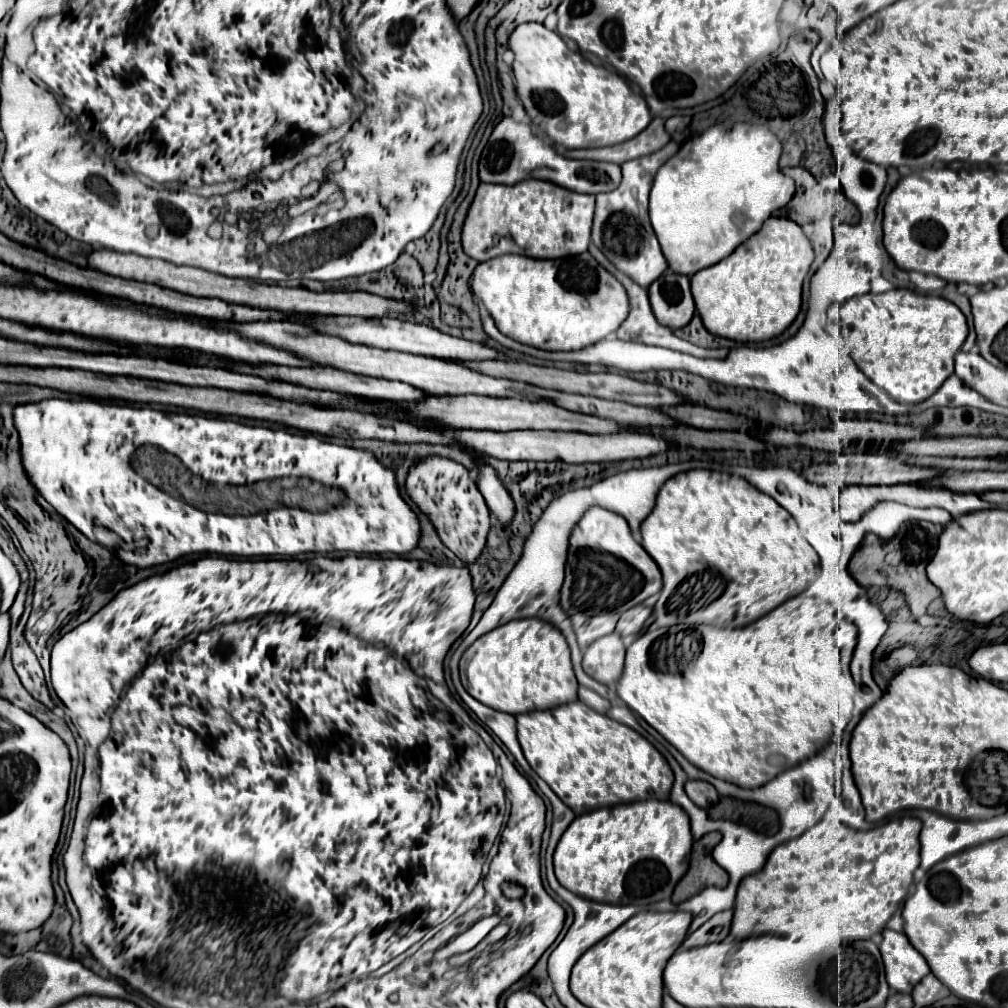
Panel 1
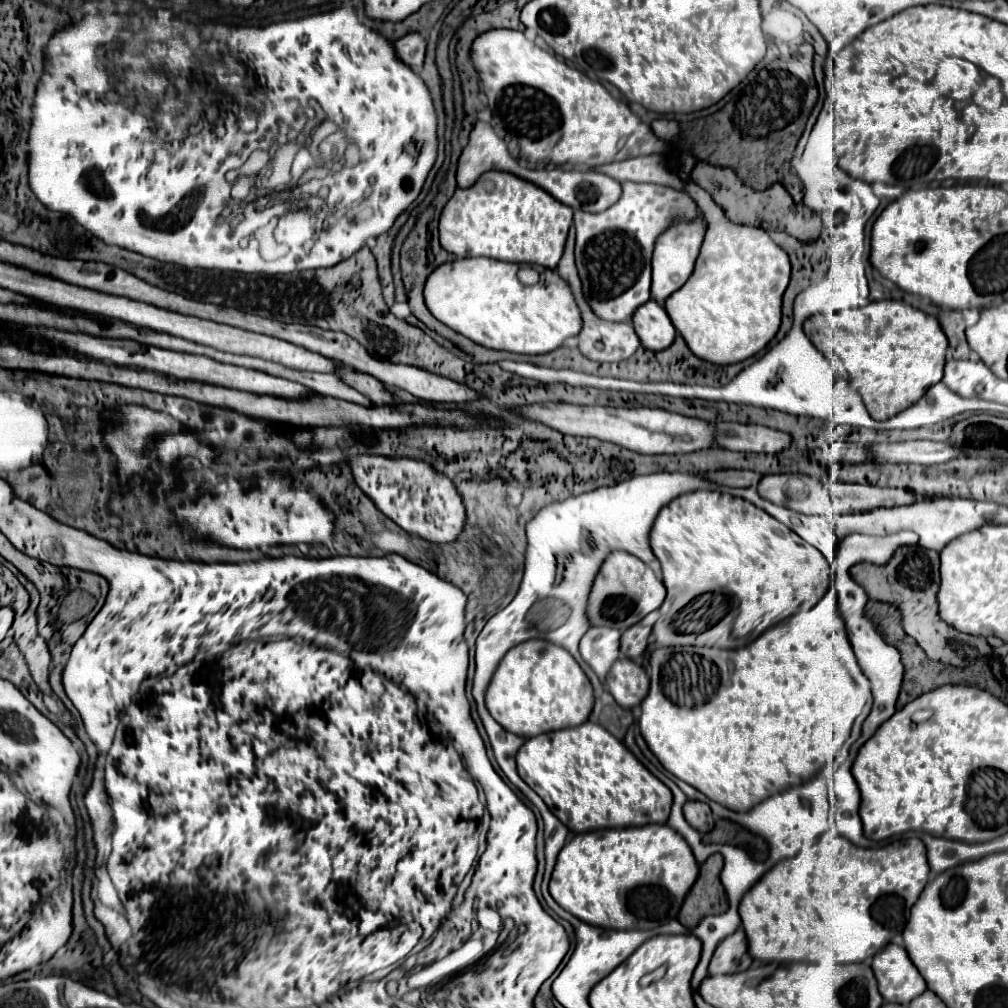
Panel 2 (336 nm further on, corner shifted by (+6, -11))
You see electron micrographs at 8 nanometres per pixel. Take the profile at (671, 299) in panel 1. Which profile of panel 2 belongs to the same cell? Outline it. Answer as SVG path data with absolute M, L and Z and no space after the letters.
M648 300L644 306L640 306L634 316L634 330L640 338L640 344L646 350L666 350L676 336L676 330L670 322L670 316L666 314L664 306L656 300Z

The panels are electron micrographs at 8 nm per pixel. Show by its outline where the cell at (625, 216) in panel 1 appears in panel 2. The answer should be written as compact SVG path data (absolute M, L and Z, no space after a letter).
M624 182L620 200L600 214L574 212L576 268L592 312L608 322L630 320L636 308L650 300L650 258L656 238L676 220L692 222L694 216L696 204L688 194L636 182Z

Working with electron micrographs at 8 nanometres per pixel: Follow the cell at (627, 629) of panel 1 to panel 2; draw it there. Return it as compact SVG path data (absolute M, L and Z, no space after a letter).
M634 624L634 626L630 626L630 628L622 634L622 646L620 646L622 656L626 656L626 658L630 658L630 660L644 656L646 646L648 646L650 630L652 630L652 628L650 628L650 626L644 626L644 624Z

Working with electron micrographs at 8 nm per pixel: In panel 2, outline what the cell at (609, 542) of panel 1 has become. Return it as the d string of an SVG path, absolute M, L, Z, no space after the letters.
M612 552L602 564L588 600L588 620L592 626L610 626L628 630L628 626L640 622L652 610L658 610L664 602L666 588L656 574L632 554Z

